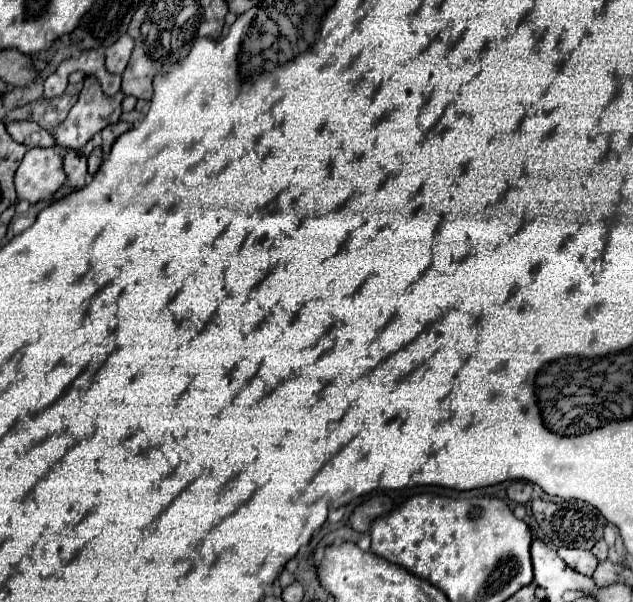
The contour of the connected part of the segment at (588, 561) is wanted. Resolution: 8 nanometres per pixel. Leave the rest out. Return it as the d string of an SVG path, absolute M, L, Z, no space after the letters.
M560 547L558 555L566 561L566 565L570 565L572 569L576 569L582 575L592 575L598 561L590 551L584 549L568 549L568 547Z

